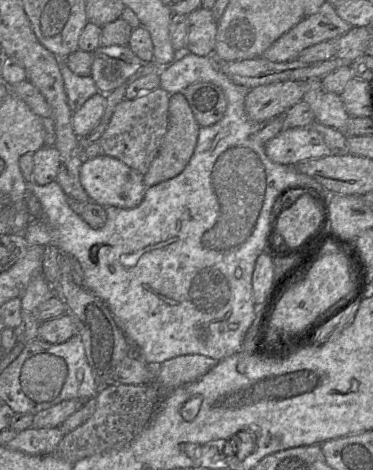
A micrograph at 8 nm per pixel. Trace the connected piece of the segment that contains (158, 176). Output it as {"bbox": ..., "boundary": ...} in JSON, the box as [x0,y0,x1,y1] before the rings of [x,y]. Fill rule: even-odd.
{"bbox":[143,93,200,188],"boundary":[[[175,93],[170,95],[167,132],[157,156],[148,171],[143,175],[143,182],[147,188],[172,179],[184,170],[194,153],[200,128],[184,94]]]}

